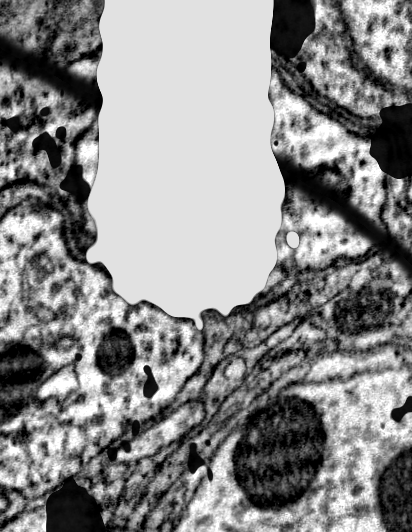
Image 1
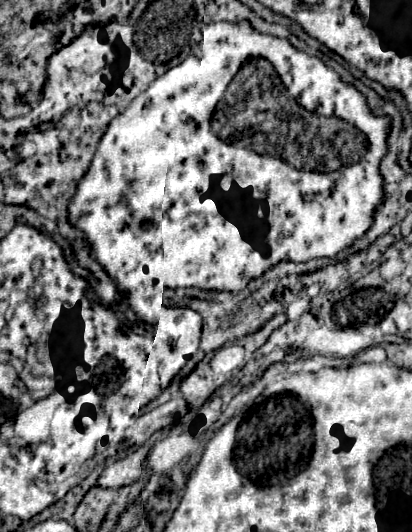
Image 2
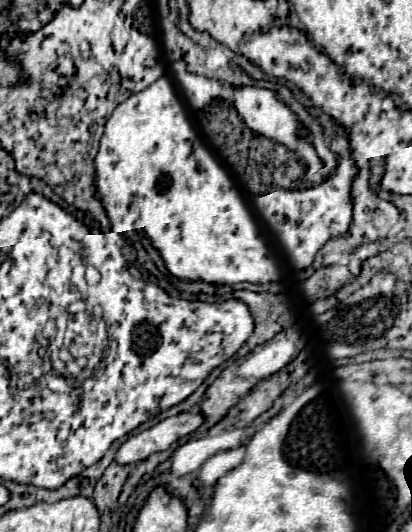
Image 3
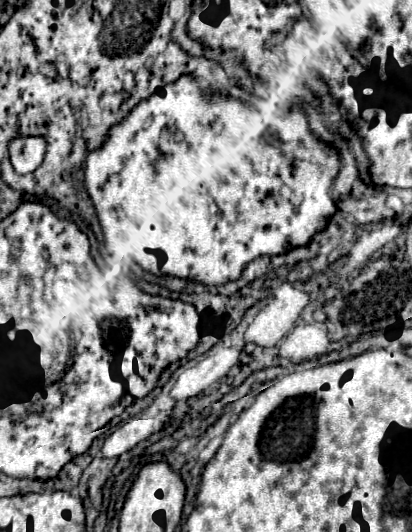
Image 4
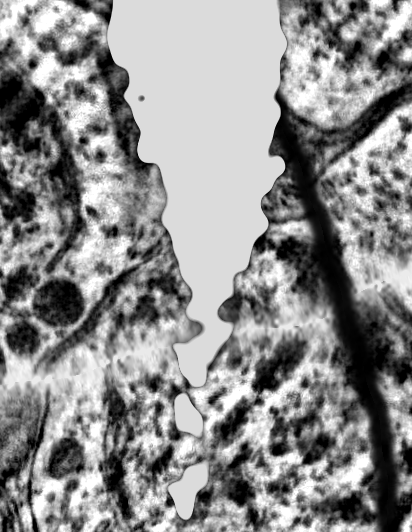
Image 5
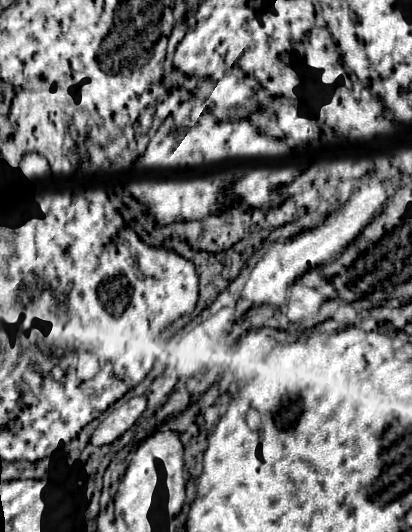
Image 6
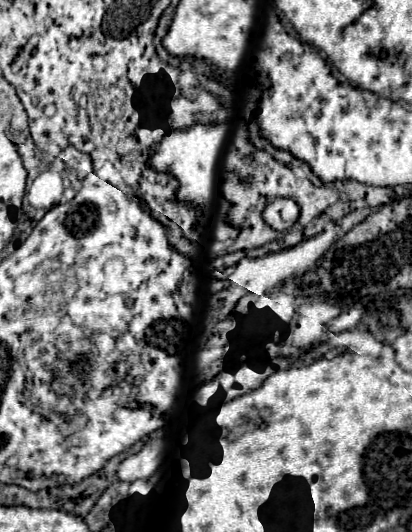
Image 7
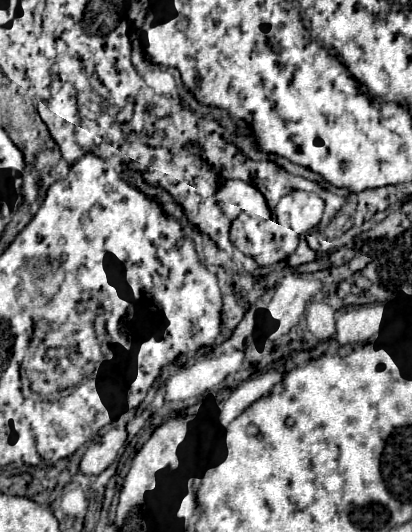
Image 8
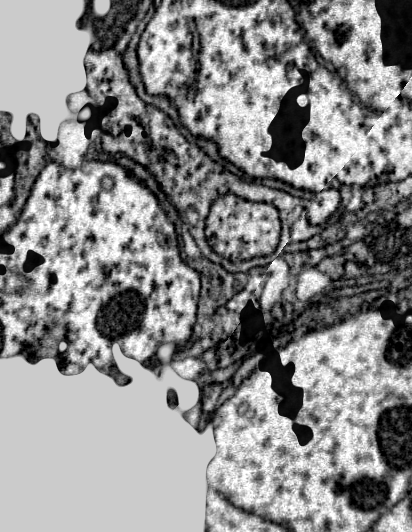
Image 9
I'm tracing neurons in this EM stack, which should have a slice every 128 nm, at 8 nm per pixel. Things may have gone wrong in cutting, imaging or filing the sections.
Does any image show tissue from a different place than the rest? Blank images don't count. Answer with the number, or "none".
5

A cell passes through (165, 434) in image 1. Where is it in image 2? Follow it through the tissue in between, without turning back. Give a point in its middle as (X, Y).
(119, 475)

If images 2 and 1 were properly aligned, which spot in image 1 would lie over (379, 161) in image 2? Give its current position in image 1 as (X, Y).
(365, 201)

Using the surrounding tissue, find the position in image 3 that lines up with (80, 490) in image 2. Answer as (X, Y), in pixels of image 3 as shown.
(109, 466)

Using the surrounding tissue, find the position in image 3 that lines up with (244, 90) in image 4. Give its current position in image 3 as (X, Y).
(221, 88)

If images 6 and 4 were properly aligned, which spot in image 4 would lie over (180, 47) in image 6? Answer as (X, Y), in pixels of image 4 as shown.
(174, 28)

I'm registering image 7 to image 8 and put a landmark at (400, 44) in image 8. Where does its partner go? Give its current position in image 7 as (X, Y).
(379, 39)

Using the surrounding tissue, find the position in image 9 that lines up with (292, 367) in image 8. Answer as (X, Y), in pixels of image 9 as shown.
(286, 350)

